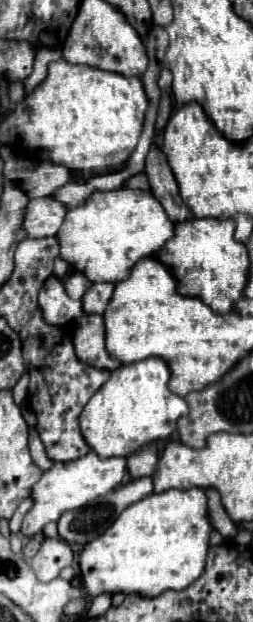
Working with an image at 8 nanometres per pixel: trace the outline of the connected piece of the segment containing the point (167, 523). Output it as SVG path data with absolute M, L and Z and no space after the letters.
M168 489L164 493L152 493L150 497L136 501L126 509L102 537L96 537L88 543L78 559L80 573L70 581L74 587L84 591L84 599L92 601L102 593L124 593L124 595L142 595L142 597L158 597L160 593L174 589L186 589L192 585L204 571L206 553L210 547L210 523L206 511L206 493L202 489Z

